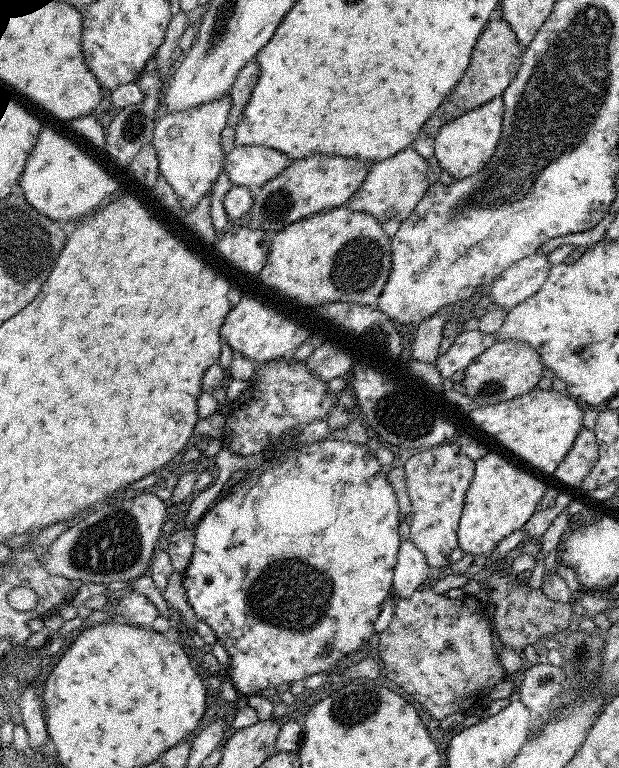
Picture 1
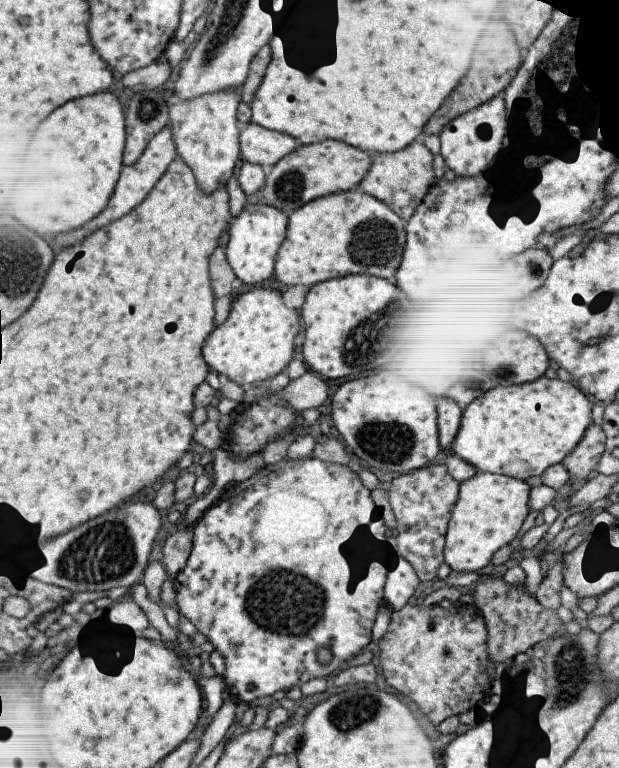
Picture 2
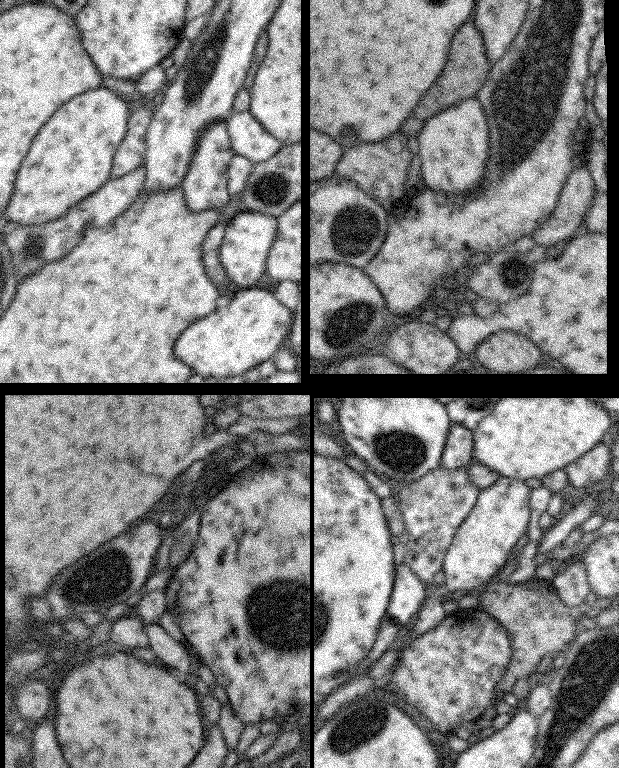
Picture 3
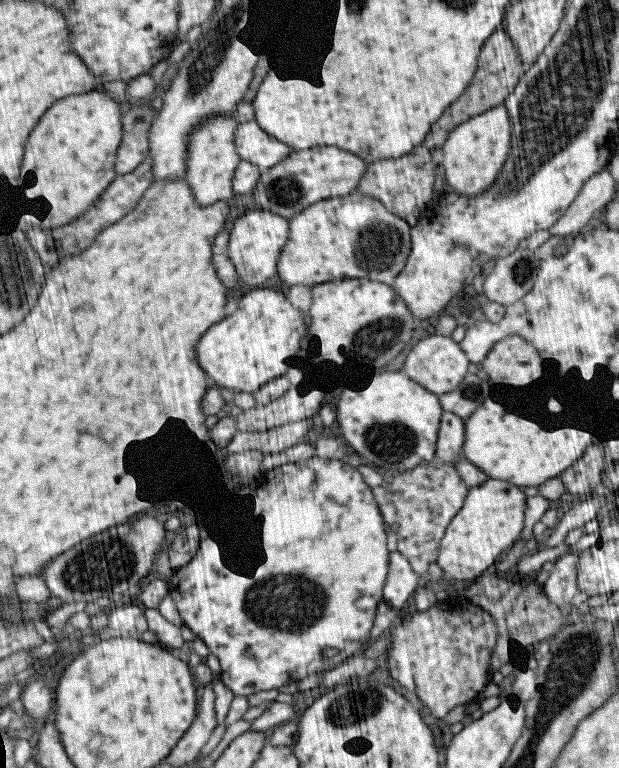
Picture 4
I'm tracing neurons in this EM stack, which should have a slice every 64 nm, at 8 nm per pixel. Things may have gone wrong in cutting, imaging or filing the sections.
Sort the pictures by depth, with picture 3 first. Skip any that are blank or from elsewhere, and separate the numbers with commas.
3, 4, 2, 1

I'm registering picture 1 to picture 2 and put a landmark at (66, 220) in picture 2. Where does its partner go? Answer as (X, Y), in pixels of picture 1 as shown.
(80, 201)

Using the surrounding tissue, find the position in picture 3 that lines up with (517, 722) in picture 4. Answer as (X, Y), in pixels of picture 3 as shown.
(530, 742)

